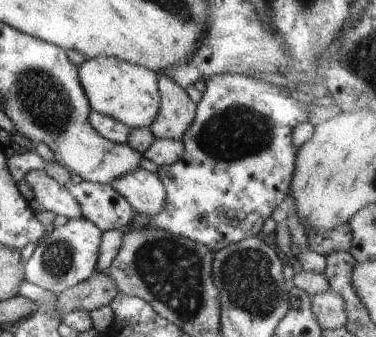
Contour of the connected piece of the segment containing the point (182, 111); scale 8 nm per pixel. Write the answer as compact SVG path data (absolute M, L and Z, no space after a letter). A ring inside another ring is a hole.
M167 74L159 75L158 87L160 92L159 113L156 119L149 125L150 131L152 131L155 138L181 140L182 136L188 131L192 121L194 121L197 104L188 97L186 90Z

